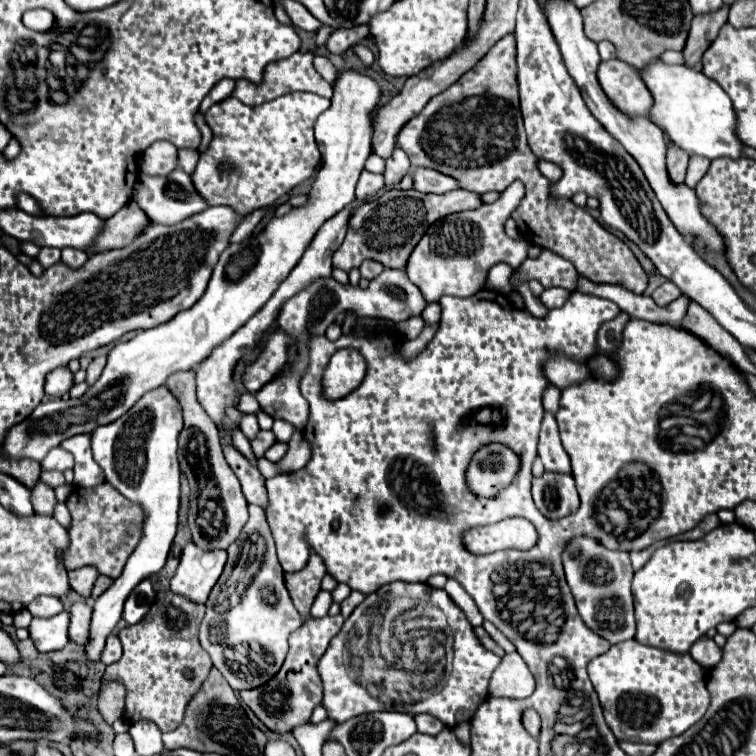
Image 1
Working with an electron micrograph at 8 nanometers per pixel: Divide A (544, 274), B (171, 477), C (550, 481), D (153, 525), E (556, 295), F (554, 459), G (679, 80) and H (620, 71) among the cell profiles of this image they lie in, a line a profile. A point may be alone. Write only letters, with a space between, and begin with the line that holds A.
A
B D
C
E
F
G
H

